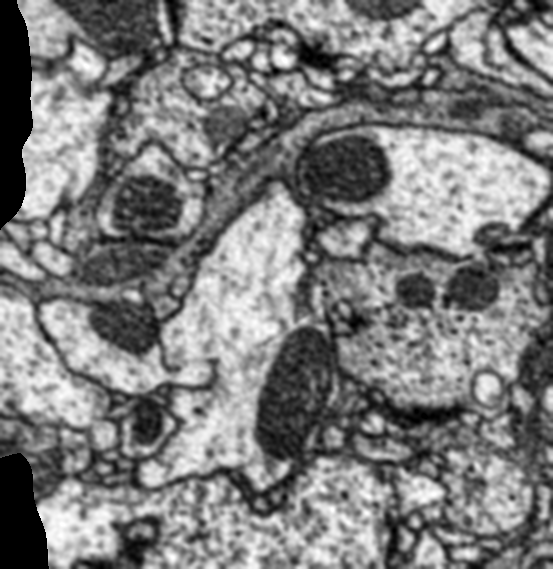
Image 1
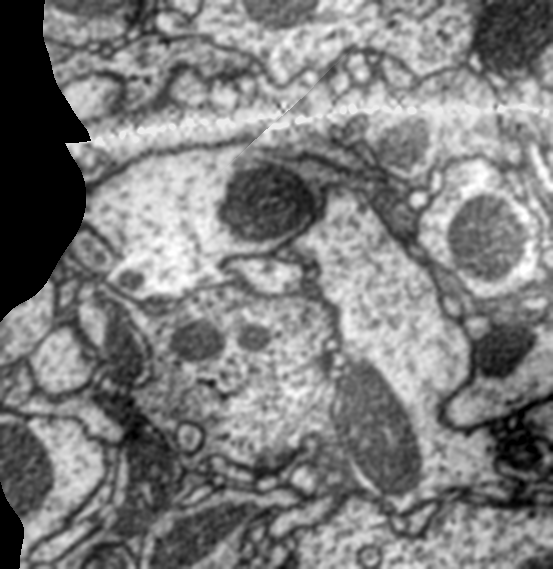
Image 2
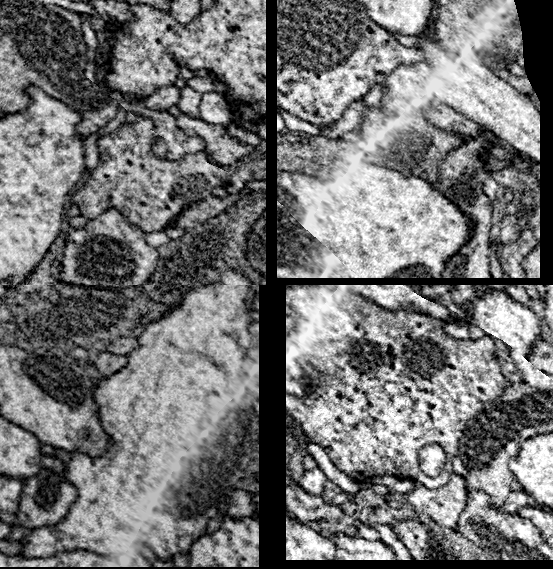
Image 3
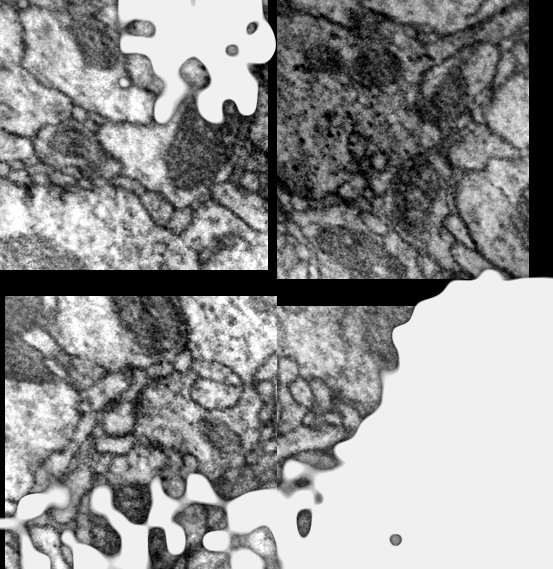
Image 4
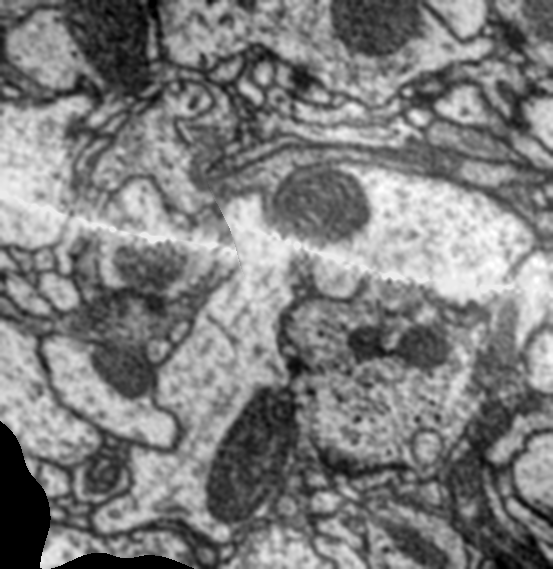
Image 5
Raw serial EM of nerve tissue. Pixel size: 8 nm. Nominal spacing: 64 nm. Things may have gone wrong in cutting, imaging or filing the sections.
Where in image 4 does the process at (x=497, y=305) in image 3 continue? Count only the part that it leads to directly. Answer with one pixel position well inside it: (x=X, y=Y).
(x=518, y=113)

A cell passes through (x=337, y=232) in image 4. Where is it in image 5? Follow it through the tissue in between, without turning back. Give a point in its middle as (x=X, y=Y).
(x=413, y=553)

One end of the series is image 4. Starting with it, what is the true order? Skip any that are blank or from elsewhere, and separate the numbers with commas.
4, 2, 5, 1, 3

